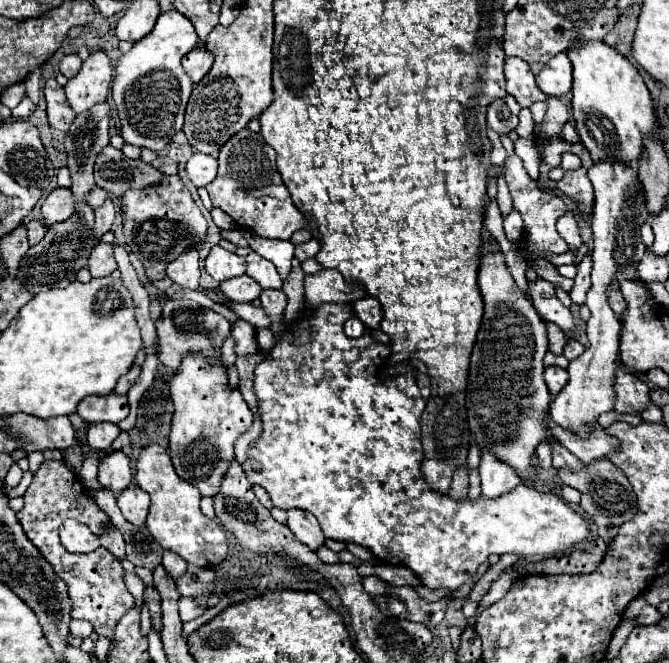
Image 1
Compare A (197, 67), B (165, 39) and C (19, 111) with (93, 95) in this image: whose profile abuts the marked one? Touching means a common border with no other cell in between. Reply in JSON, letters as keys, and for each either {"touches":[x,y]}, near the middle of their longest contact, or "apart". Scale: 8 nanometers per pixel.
{"A":"apart","B":{"touches":[113,76]},"C":"apart"}

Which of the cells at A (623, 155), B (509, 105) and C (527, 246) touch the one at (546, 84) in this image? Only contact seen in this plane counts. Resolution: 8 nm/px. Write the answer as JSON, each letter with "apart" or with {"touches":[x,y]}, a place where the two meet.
{"A":{"touches":[571,71]},"B":"apart","C":"apart"}

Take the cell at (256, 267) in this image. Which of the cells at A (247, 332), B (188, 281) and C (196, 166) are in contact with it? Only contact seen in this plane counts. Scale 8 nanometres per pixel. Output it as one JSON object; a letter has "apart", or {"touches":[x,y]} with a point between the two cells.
{"A":"apart","B":"apart","C":"apart"}

